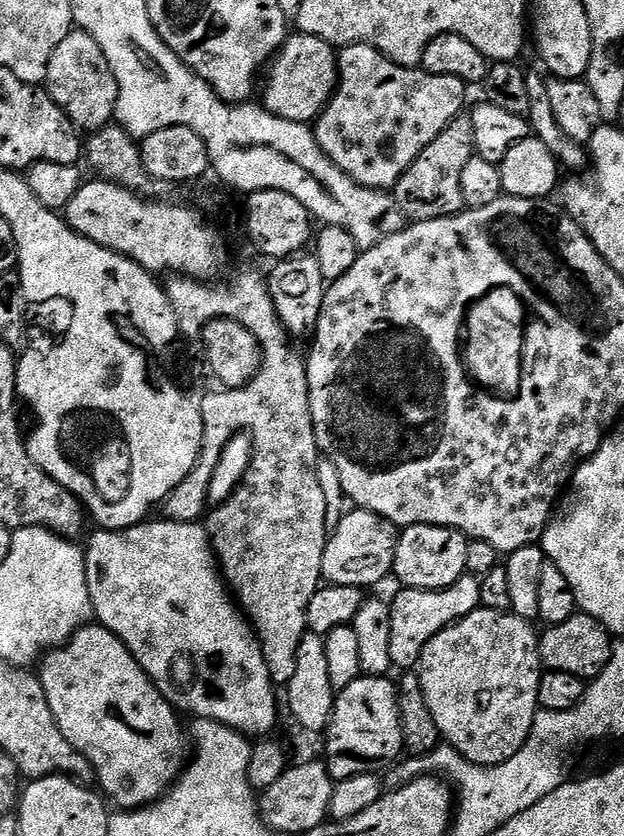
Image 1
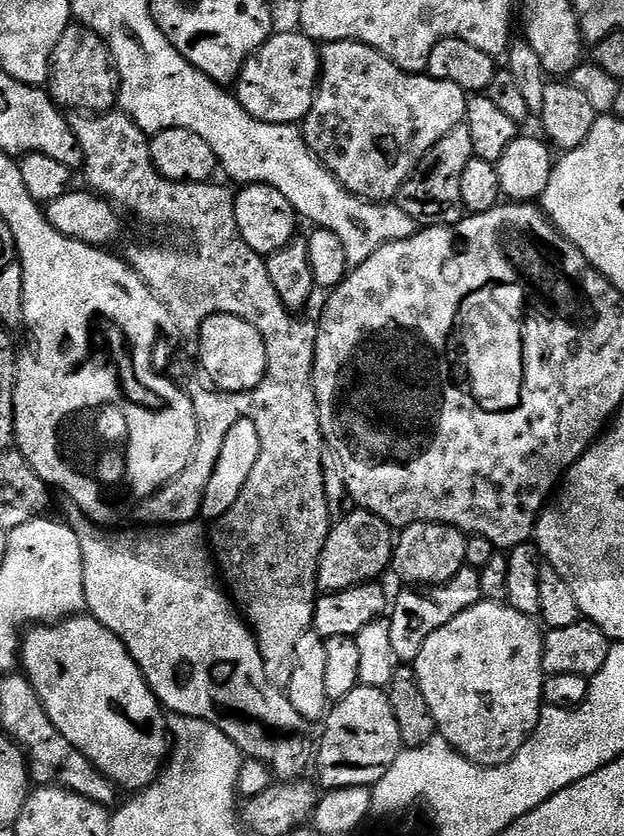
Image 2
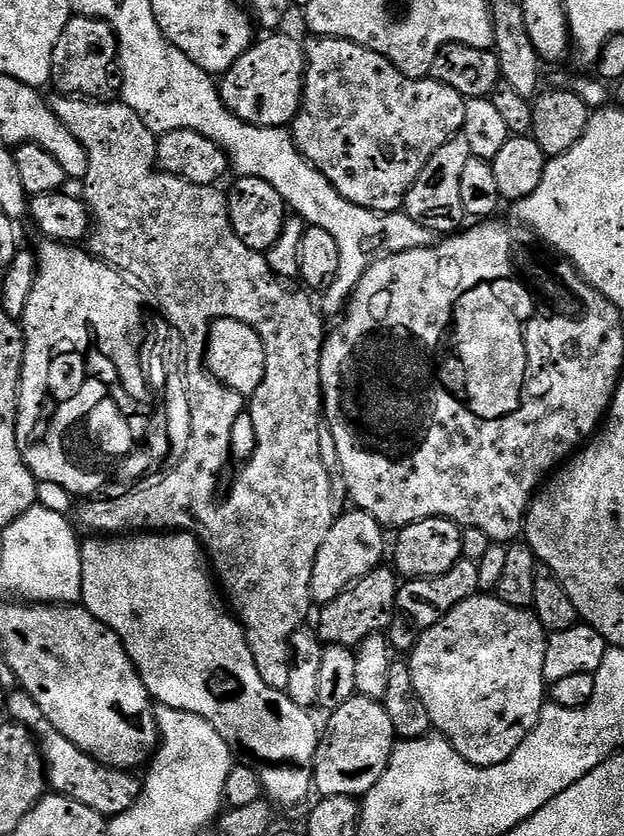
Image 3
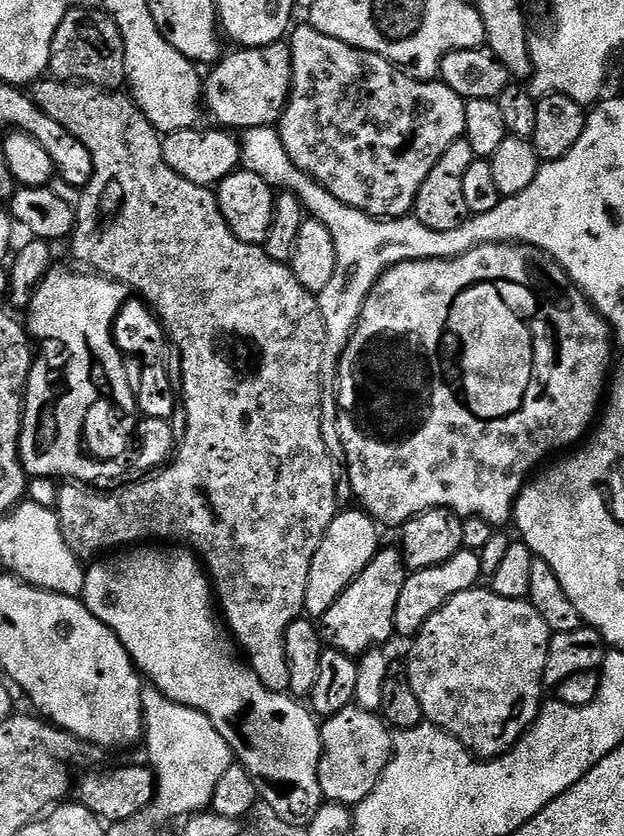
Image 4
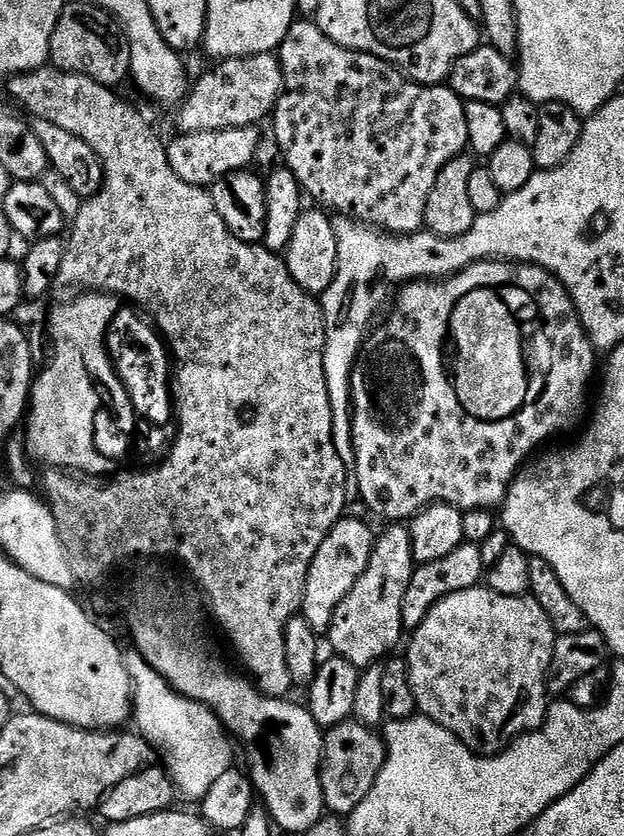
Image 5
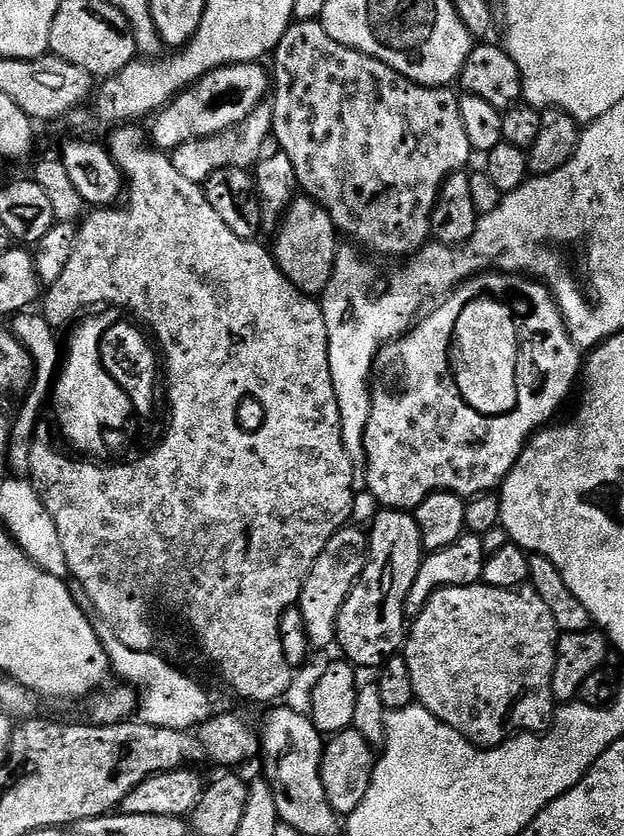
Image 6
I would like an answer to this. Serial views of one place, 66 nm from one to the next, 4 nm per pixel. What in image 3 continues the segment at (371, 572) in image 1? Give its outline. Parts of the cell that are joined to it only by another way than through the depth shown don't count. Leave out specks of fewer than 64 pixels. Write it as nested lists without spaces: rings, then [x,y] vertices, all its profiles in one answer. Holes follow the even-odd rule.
[[[348,510],[337,515],[330,526],[330,534],[326,534],[326,542],[322,542],[322,550],[318,550],[318,558],[314,558],[314,574],[310,578],[313,601],[320,606],[329,604],[357,580],[381,567],[383,560],[380,559],[386,556],[384,535],[385,529],[370,514]]]

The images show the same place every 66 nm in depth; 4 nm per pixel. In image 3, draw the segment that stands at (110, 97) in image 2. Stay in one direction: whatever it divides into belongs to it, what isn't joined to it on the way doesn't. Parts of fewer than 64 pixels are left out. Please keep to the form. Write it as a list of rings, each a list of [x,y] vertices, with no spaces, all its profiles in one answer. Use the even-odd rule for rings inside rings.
[[[73,15],[66,30],[62,30],[62,38],[58,38],[58,46],[54,46],[51,87],[56,87],[55,91],[65,96],[101,102],[115,101],[122,83],[119,59],[120,47],[116,34],[106,21]]]

